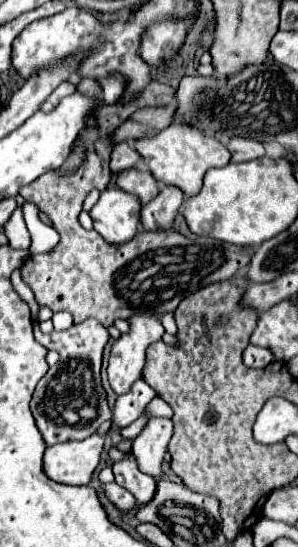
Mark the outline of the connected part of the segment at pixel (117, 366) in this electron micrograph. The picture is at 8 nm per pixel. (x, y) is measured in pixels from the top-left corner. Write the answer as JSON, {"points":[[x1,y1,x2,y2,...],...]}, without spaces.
{"points":[[137,314,127,322,131,328,113,344,107,366,109,384,117,394,127,394,133,382,141,378,147,346,161,340,165,334,161,320,151,314]]}

